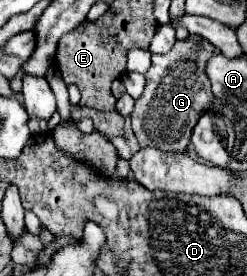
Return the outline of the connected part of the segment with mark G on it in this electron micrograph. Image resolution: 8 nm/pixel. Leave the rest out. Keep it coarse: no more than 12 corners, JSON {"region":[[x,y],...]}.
{"region":[[176,41],[152,55],[130,115],[140,147],[186,151],[214,101],[218,49]]}

